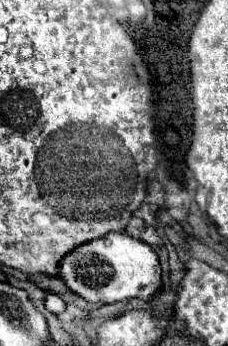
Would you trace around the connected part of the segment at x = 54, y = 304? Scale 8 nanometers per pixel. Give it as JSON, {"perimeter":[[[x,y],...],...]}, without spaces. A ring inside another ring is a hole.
{"perimeter":[[[49,293],[49,295],[47,295],[47,299],[45,299],[45,307],[47,307],[49,311],[53,311],[53,313],[63,313],[67,305],[65,305],[65,301],[63,301],[59,295]]]}

